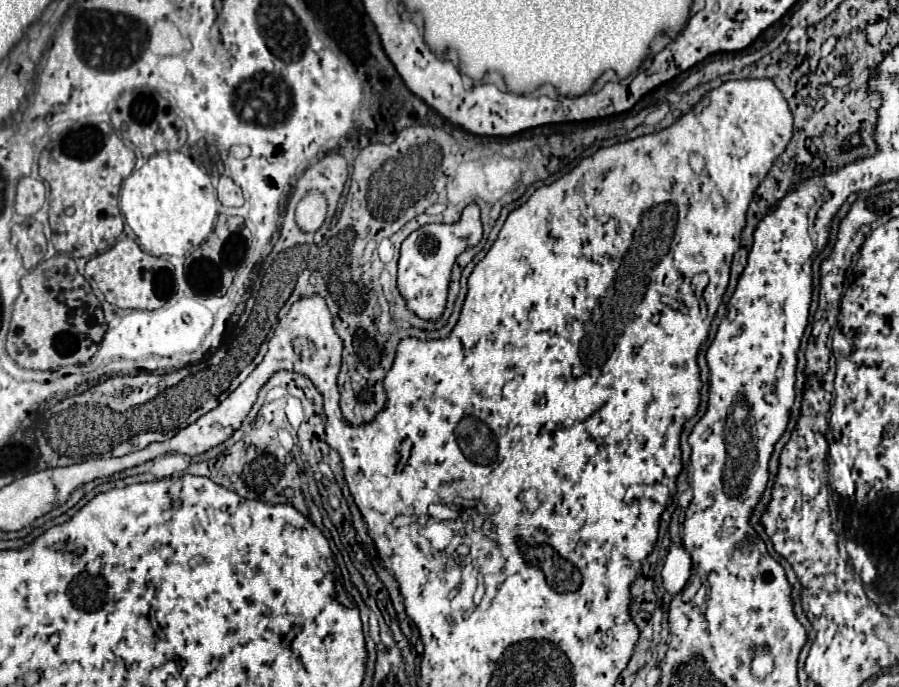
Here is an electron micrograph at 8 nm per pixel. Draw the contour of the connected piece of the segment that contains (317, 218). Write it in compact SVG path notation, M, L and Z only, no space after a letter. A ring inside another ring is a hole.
M310 191L296 209L296 221L304 231L318 231L326 217L326 199L318 191Z

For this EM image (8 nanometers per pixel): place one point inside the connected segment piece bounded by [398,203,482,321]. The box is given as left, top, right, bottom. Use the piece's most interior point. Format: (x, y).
(426, 259)

